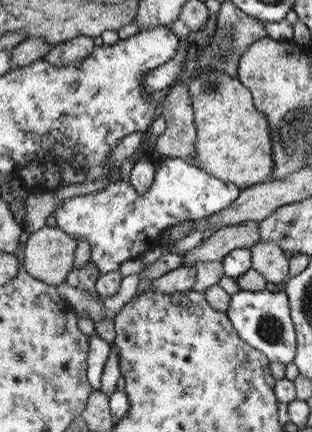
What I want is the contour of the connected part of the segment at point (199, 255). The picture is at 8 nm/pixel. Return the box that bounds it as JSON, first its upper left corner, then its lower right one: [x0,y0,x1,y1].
[181,222,259,268]

